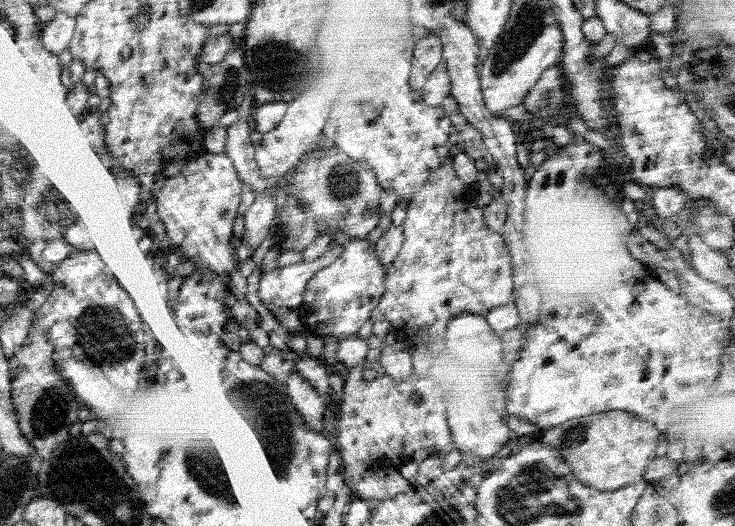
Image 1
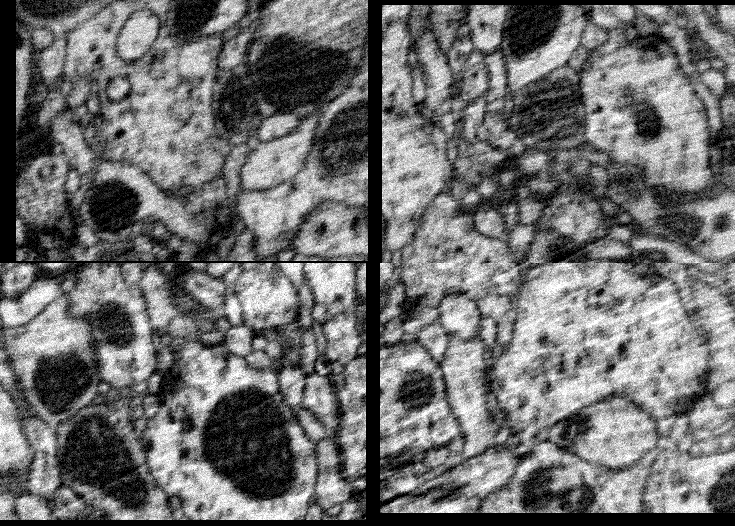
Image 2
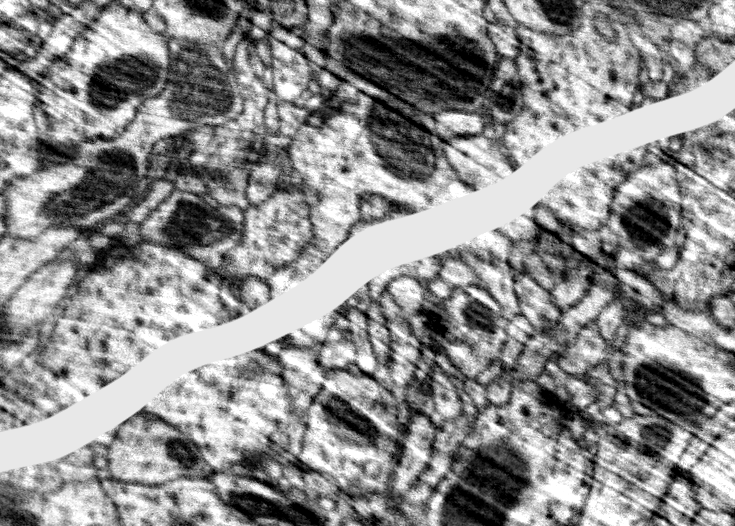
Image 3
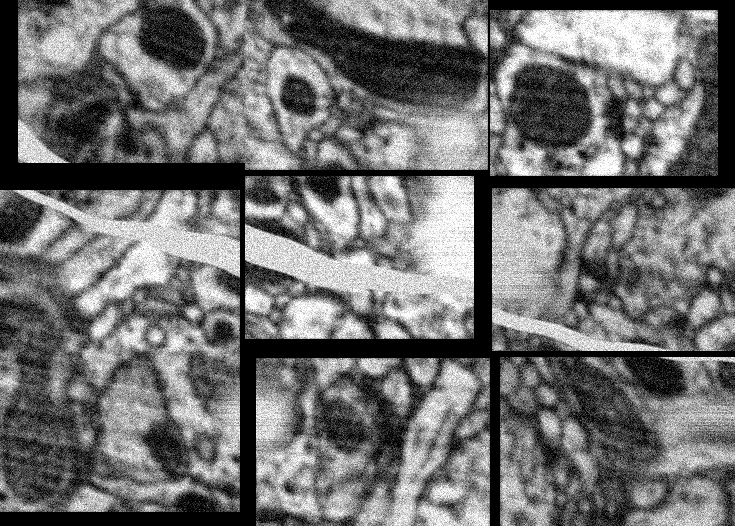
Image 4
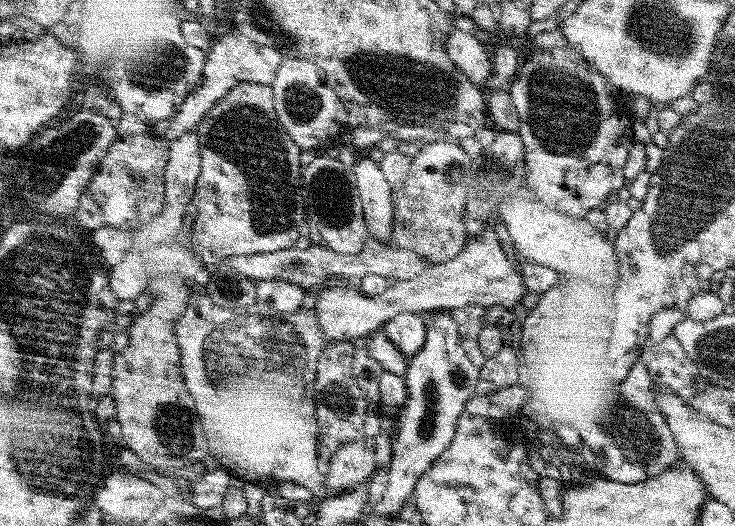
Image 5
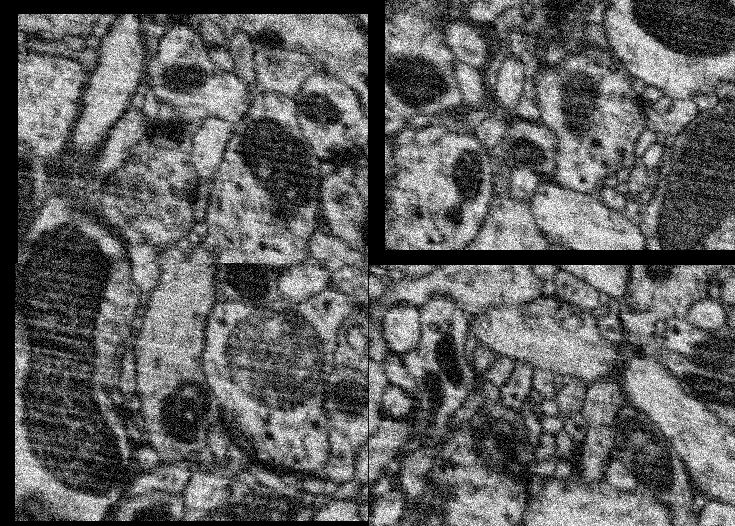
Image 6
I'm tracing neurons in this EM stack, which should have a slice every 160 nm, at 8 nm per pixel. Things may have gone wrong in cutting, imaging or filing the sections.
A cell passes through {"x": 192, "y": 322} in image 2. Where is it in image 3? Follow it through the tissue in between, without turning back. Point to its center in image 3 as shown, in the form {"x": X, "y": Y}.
{"x": 587, "y": 351}

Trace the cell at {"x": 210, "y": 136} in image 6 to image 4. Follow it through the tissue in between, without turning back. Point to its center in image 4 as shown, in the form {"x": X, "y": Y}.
{"x": 153, "y": 260}

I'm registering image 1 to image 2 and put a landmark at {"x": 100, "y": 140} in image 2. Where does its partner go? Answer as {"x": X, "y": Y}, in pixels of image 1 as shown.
{"x": 105, "y": 128}

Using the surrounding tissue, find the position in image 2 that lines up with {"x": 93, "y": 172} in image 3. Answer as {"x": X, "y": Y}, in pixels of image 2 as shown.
{"x": 648, "y": 191}

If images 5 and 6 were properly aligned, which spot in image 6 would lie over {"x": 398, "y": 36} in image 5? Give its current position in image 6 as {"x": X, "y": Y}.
{"x": 415, "y": 23}

